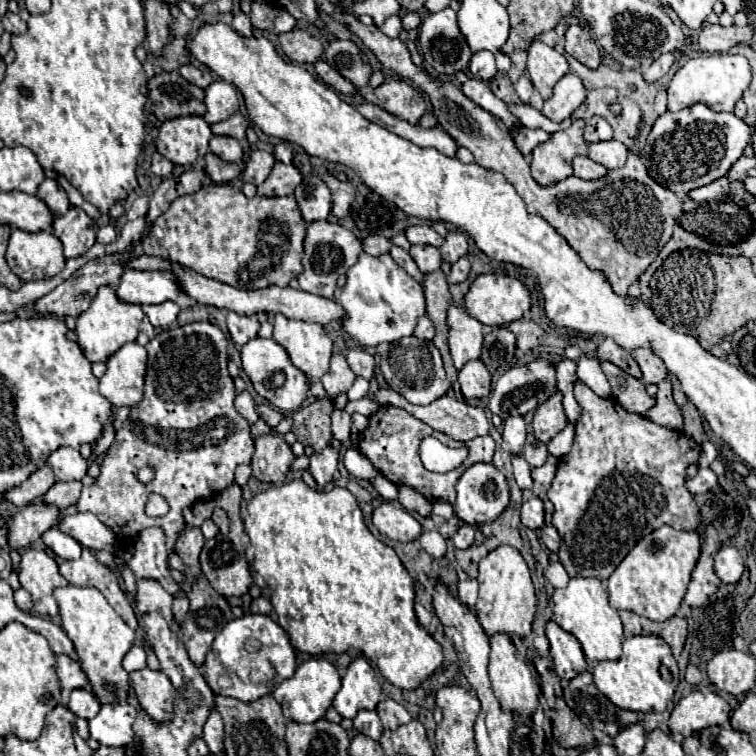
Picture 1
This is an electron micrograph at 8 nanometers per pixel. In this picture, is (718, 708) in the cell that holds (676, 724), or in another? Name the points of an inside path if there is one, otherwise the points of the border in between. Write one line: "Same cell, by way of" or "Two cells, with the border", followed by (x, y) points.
Same cell, by way of (687, 719)

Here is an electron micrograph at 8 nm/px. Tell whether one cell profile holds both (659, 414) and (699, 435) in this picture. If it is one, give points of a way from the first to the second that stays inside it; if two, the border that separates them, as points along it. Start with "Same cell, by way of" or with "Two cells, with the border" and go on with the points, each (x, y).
Two cells, with the border (674, 379), (672, 381), (672, 395), (675, 399), (675, 404), (677, 404), (677, 406), (681, 409), (684, 418), (684, 426), (681, 431)

